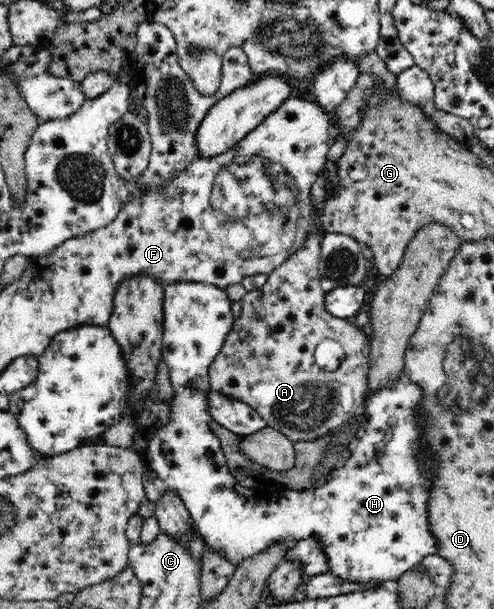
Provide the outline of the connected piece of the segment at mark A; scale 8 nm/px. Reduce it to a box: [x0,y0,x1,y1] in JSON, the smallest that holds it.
[209,168,370,444]

